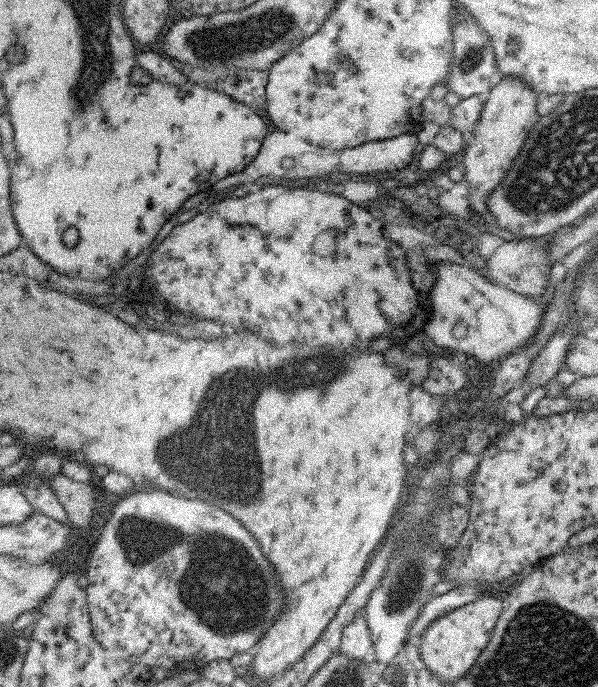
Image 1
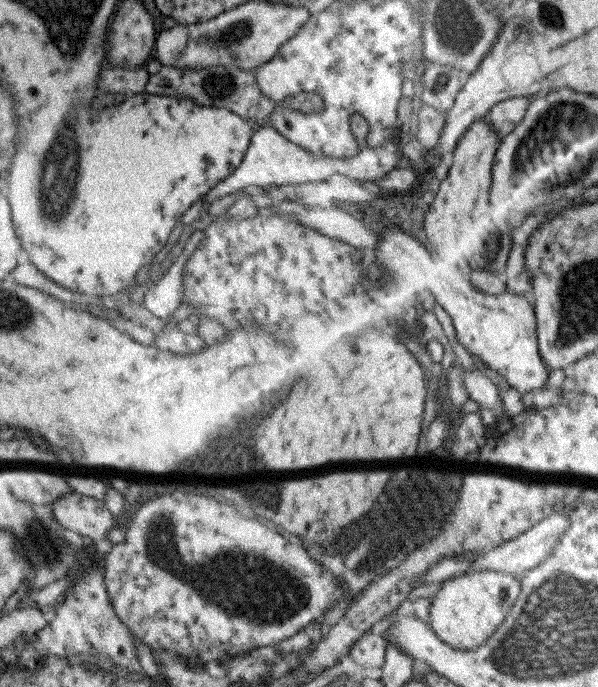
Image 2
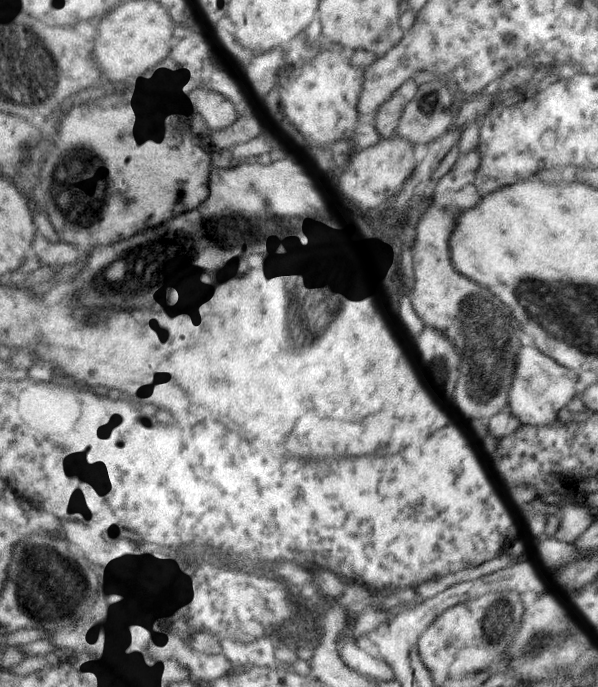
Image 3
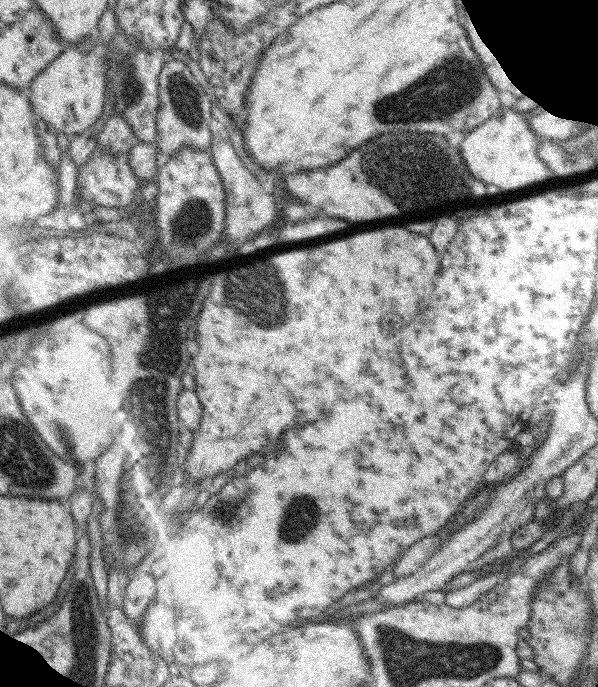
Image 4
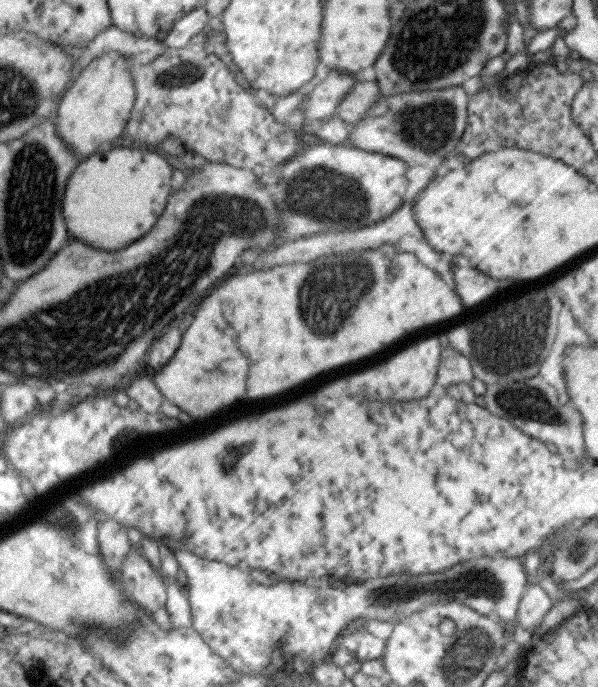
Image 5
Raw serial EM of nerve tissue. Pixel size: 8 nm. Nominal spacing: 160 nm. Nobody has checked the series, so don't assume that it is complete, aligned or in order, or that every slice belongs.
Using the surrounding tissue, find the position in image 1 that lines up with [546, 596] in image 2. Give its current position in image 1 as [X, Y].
[527, 618]

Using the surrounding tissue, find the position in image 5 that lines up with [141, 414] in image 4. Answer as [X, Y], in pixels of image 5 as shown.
[136, 290]

